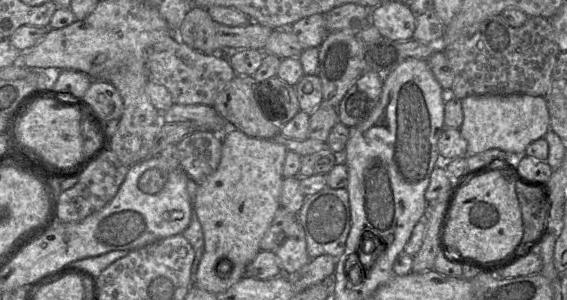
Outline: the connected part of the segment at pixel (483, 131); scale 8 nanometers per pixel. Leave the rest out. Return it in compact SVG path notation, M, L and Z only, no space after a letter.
M527 94L471 95L462 99L463 123L459 128L468 143L469 154L496 148L512 154L522 154L526 147L544 138L550 126L546 98Z

